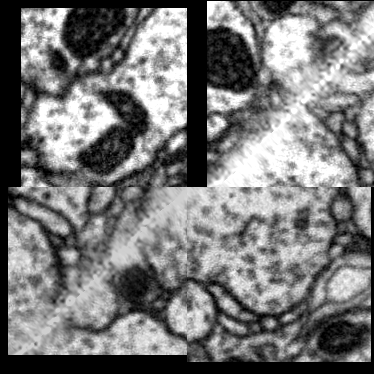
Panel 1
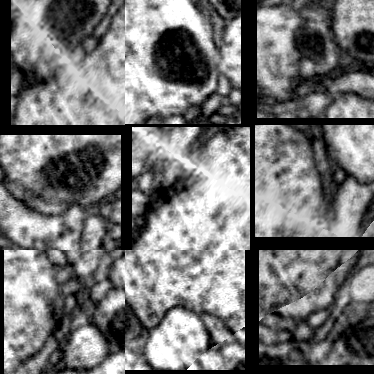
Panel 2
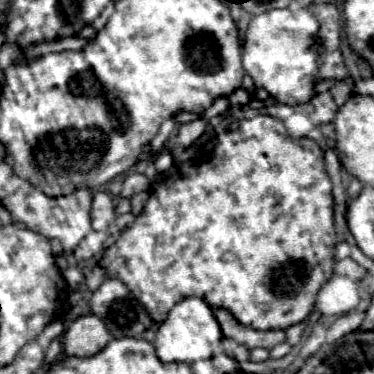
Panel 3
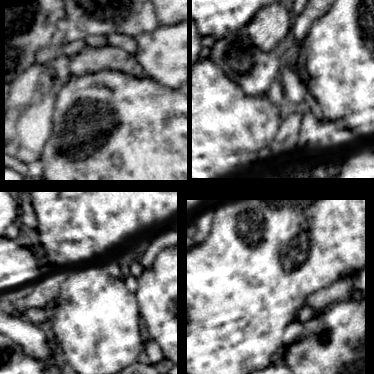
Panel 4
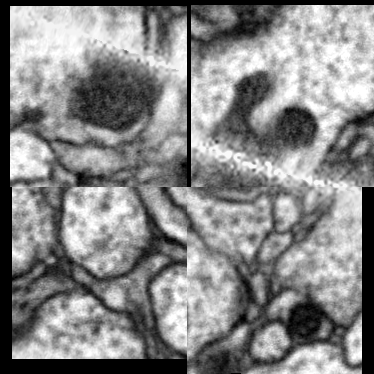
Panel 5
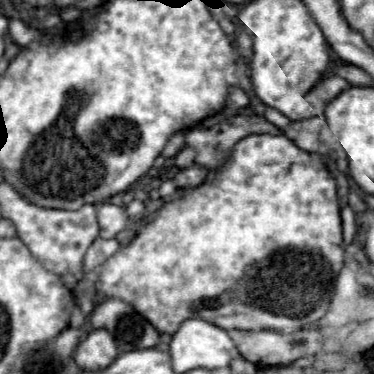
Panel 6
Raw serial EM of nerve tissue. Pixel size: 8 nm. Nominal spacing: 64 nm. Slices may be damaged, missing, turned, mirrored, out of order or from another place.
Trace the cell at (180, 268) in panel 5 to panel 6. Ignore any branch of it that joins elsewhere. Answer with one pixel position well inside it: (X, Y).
(373, 135)

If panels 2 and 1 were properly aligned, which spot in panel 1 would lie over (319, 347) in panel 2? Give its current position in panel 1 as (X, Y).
(295, 344)

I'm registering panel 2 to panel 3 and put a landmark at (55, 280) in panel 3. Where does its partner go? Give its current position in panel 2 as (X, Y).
(55, 294)

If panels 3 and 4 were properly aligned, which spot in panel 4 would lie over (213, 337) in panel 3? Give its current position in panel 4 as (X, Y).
(145, 54)

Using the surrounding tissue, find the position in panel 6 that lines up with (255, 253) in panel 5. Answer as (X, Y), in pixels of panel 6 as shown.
(80, 260)

